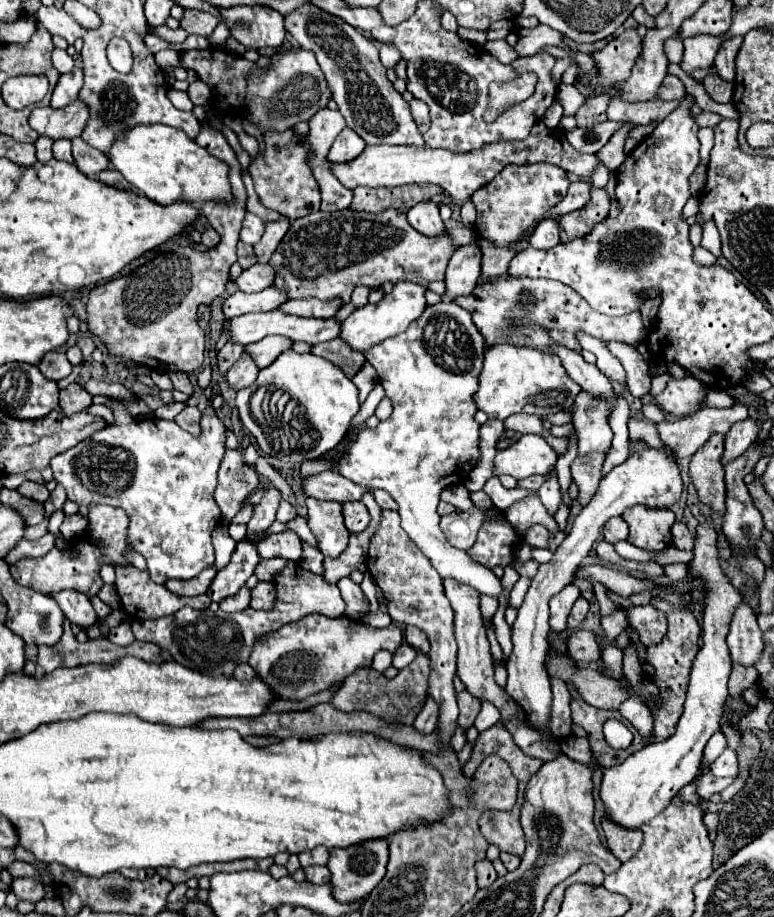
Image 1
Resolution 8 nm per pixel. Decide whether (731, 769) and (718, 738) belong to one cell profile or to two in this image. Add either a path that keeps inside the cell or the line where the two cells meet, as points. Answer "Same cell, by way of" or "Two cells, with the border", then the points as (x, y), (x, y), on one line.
Two cells, with the border (708, 767), (712, 765), (712, 763), (723, 753), (723, 750), (726, 750), (728, 747)

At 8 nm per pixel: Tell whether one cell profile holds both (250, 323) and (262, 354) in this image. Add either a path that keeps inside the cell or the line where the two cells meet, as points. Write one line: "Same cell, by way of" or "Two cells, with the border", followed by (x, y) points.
Two cells, with the border (244, 345), (249, 345), (253, 342), (261, 341), (263, 338), (265, 338), (265, 336), (270, 335), (286, 336), (287, 338), (290, 338), (292, 341)

